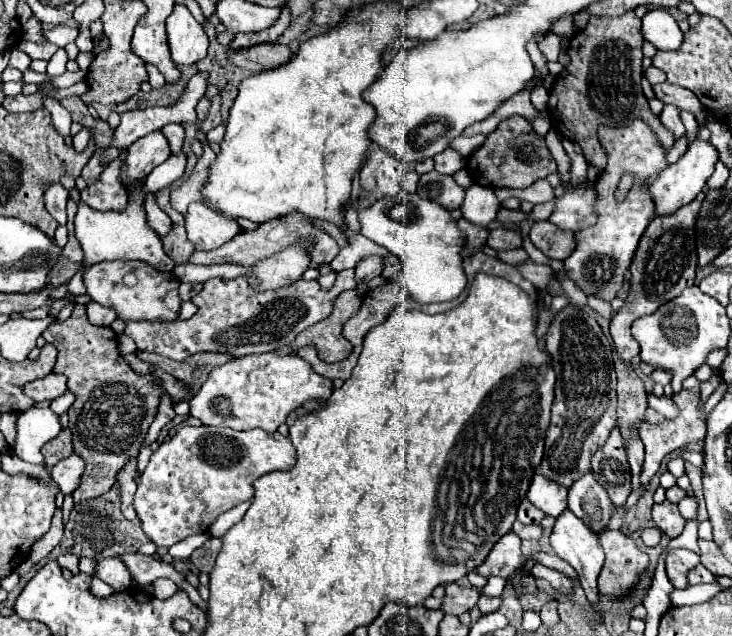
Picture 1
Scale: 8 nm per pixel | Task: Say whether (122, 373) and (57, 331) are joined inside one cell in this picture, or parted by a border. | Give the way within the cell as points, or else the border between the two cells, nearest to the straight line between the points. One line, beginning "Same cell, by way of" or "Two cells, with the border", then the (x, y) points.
Same cell, by way of (83, 353)

